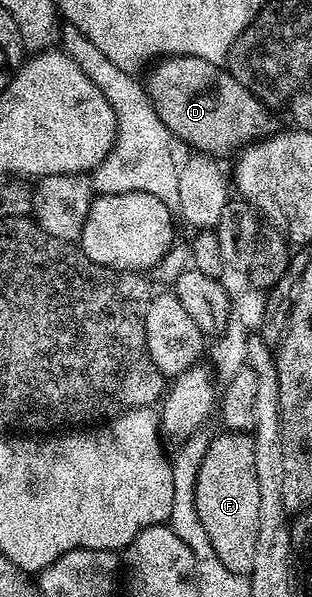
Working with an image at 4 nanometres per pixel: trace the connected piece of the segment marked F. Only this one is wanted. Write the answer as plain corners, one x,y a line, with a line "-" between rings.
220,431
206,447
194,487
198,519
210,535
214,555
234,575
248,577
254,567
254,542
258,540
258,475
254,472
254,443
247,433

